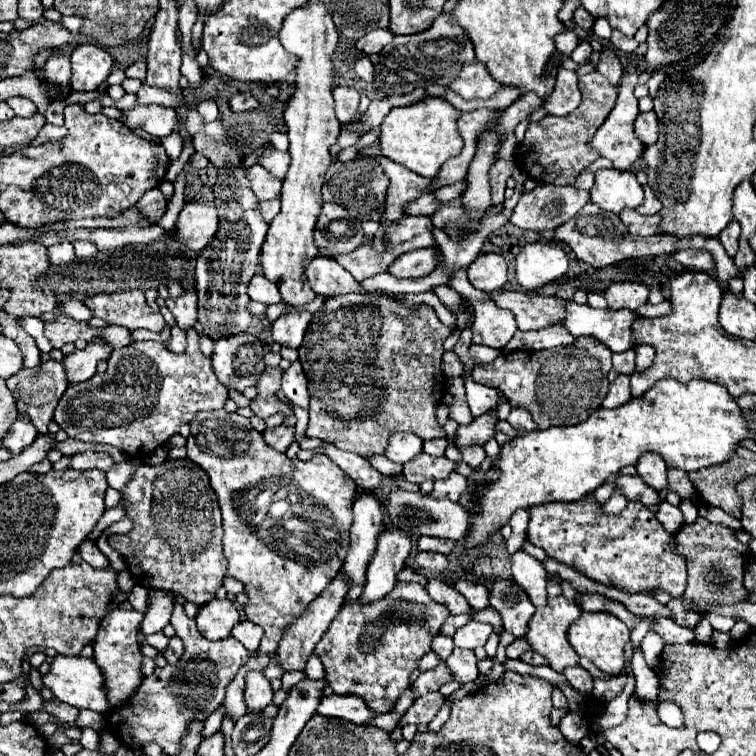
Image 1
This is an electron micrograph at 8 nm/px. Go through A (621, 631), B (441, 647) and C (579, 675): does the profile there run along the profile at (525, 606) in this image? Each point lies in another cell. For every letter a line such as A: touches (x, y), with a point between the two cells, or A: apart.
A: apart
B: apart
C: apart

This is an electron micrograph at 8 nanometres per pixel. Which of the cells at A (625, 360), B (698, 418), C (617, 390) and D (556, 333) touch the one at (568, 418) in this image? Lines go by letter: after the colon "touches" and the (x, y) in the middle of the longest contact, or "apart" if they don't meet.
A: touches (611, 361)
B: touches (570, 424)
C: touches (605, 394)
D: touches (518, 350)

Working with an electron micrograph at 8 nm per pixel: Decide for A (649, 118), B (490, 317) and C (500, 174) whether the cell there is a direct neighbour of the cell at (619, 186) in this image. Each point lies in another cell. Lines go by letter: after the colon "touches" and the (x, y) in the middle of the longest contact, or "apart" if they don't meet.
A: apart
B: apart
C: apart

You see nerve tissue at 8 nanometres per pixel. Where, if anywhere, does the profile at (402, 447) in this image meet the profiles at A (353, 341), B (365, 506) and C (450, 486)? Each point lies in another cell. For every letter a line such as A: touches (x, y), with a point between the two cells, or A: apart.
A: touches (400, 432)
B: apart
C: apart

